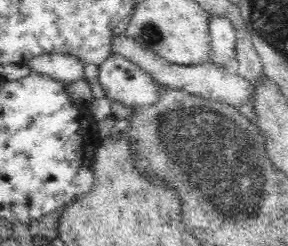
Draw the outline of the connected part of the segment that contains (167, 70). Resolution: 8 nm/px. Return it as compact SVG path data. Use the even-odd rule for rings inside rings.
M127 35L113 41L113 52L124 55L140 68L147 70L152 75L152 79L156 79L165 88L186 90L190 94L200 95L202 98L236 107L238 110L242 109L243 105L255 105L256 86L236 73L230 74L226 68L216 67L210 61L194 66L176 65L151 51L145 51Z

